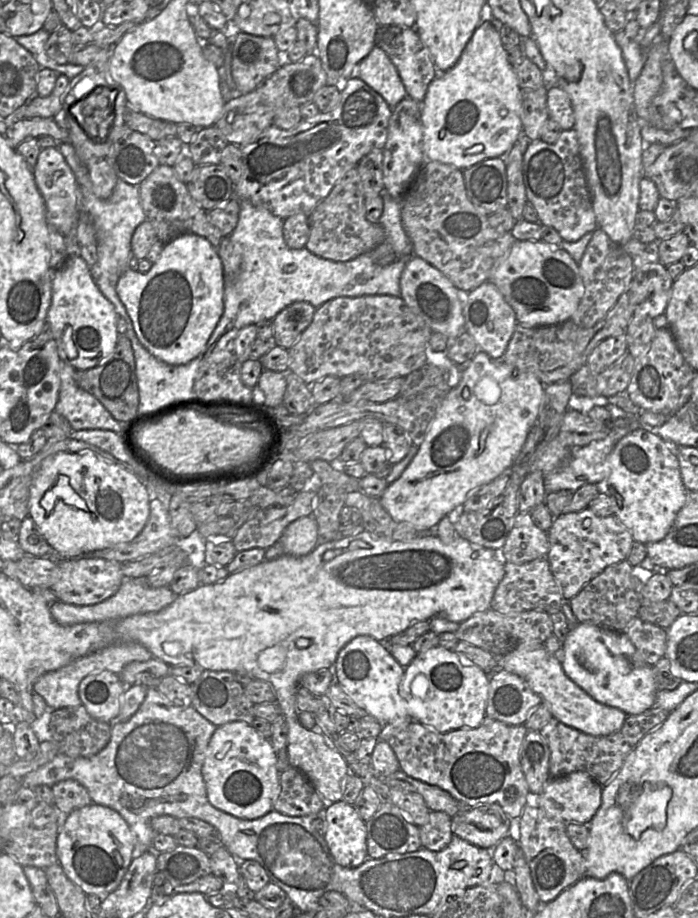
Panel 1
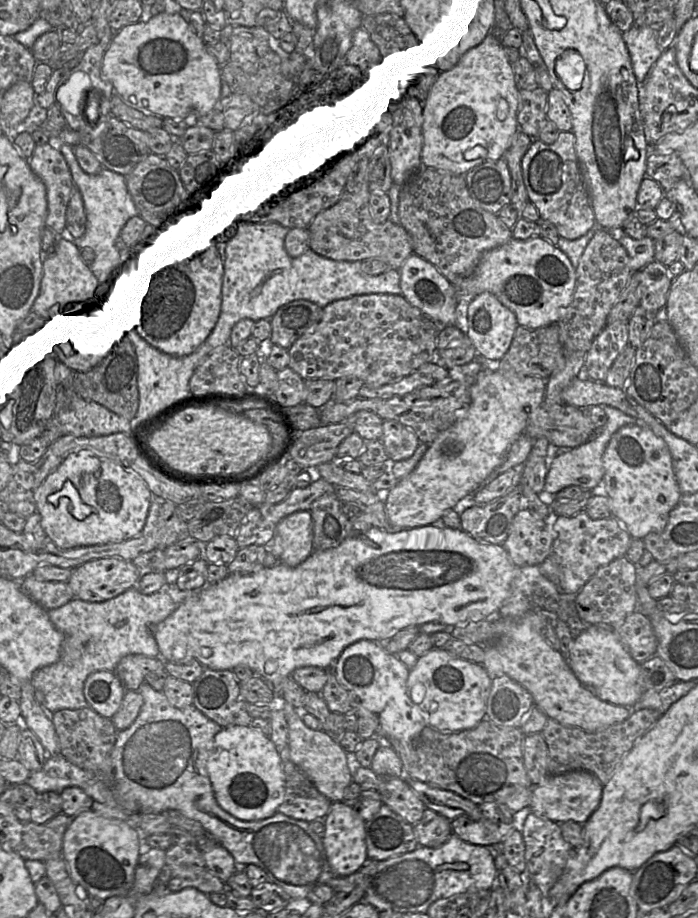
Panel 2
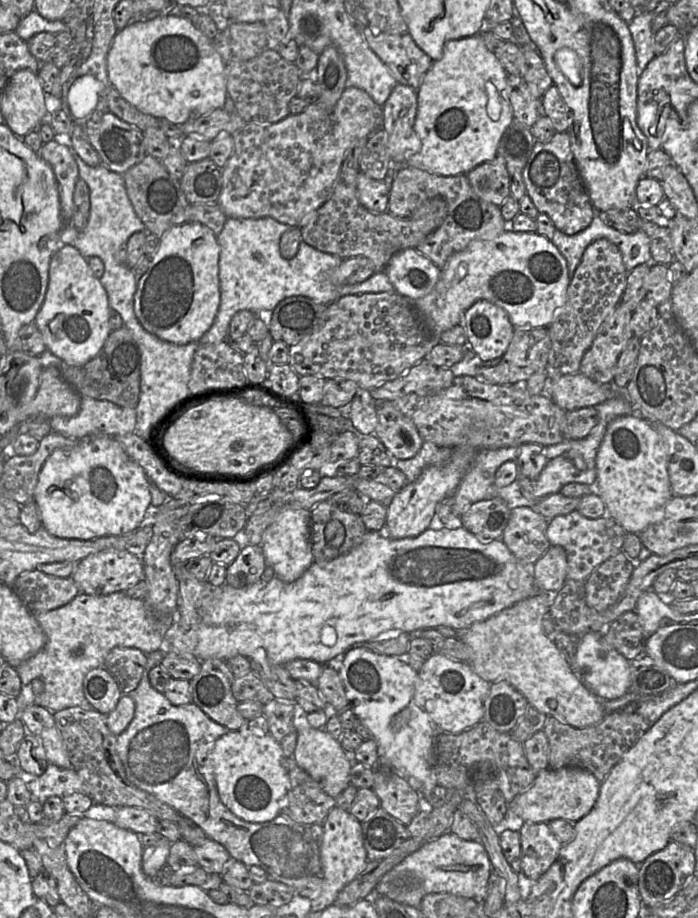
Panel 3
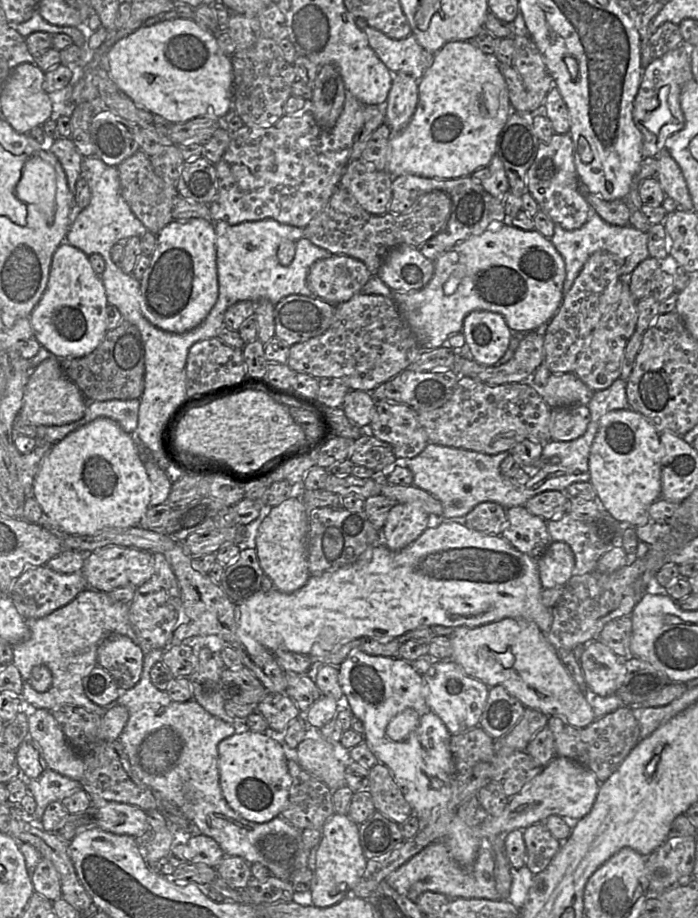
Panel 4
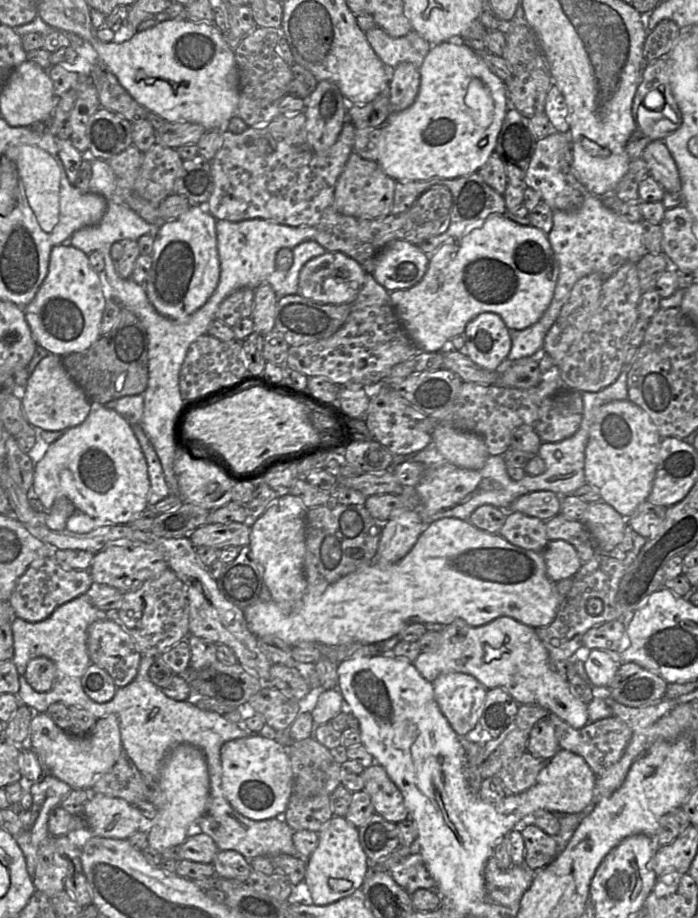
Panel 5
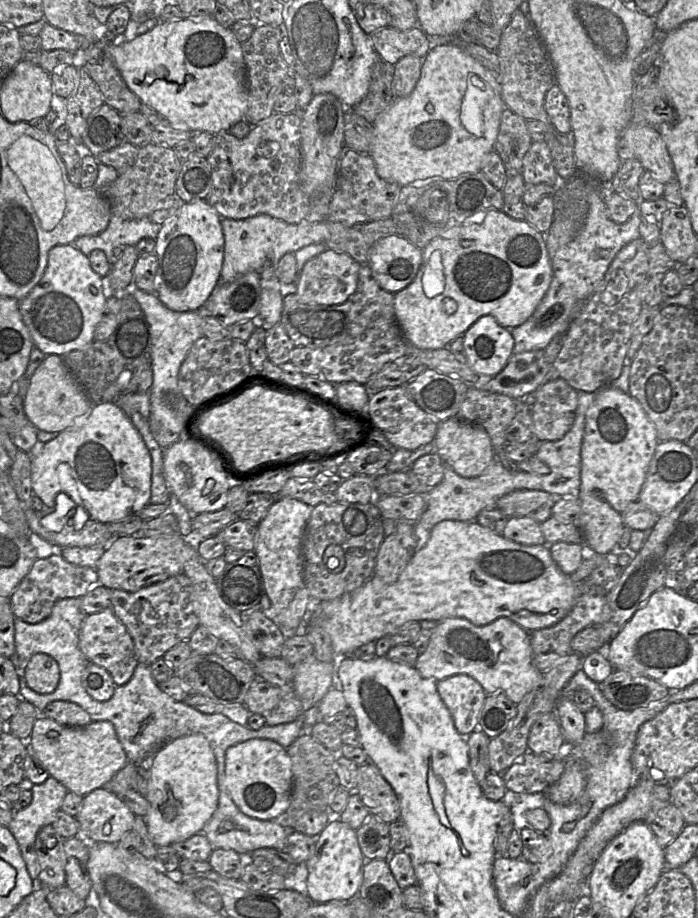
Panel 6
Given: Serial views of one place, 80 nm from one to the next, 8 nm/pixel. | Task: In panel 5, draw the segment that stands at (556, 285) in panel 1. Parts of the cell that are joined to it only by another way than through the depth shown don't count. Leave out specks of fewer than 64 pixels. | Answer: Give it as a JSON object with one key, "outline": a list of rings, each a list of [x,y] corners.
{"outline":[[[499,213],[491,214],[480,227],[471,230],[460,242],[443,244],[428,257],[429,266],[427,272],[419,283],[409,289],[396,290],[389,293],[389,303],[394,309],[407,337],[418,351],[424,352],[443,352],[450,344],[450,340],[453,337],[463,335],[466,325],[482,313],[497,314],[509,330],[523,330],[532,326],[540,320],[550,306],[559,276],[559,264],[548,241],[548,235],[531,224],[518,224],[510,220],[505,214]]]}

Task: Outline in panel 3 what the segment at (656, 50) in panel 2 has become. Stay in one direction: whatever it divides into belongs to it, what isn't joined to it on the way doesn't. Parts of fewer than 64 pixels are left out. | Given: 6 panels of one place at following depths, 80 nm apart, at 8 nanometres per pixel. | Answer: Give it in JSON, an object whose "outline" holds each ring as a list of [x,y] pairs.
{"outline":[[[638,11],[628,24],[635,47],[638,76],[656,56],[653,40],[655,33],[652,30],[654,16],[653,12]]]}

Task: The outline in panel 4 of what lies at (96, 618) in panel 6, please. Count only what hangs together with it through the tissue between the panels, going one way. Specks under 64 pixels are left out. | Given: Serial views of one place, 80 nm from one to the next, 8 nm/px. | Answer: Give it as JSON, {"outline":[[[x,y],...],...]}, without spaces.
{"outline":[[[112,634],[97,649],[97,664],[114,679],[120,691],[132,688],[140,680],[145,651],[129,637]]]}

